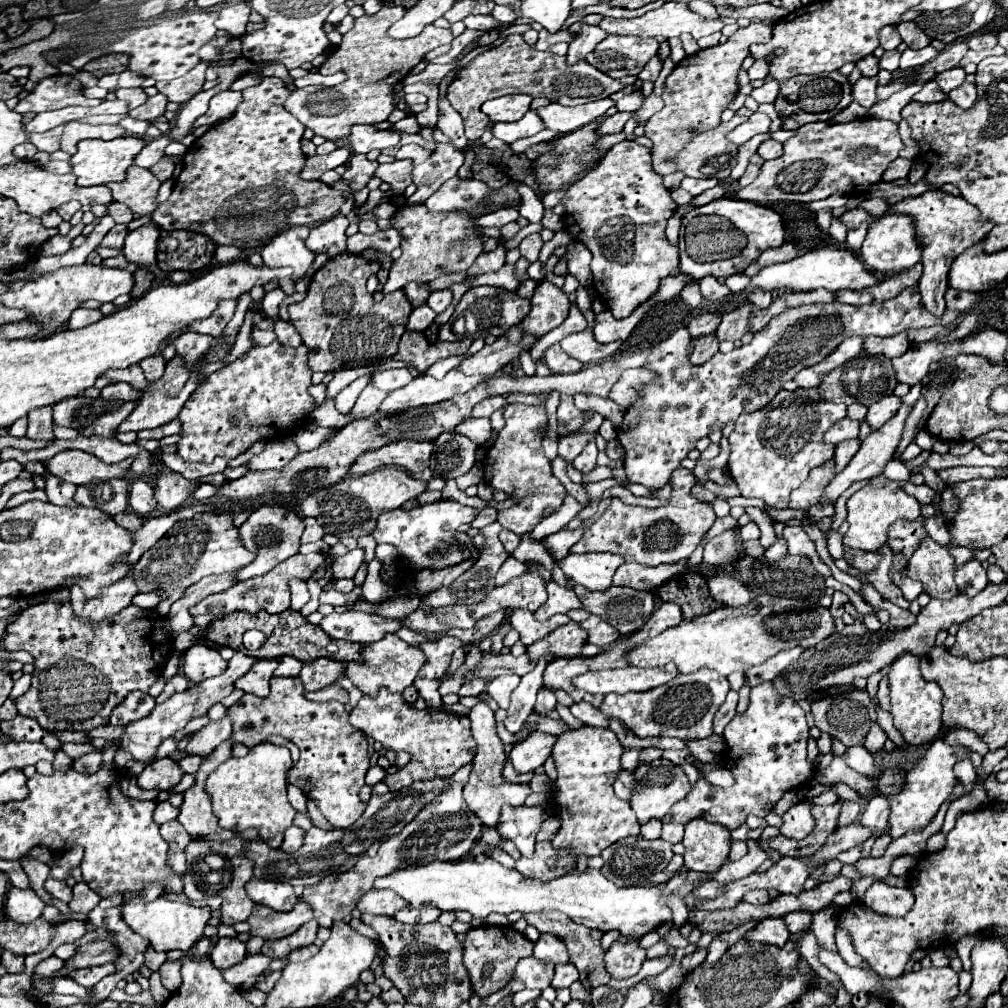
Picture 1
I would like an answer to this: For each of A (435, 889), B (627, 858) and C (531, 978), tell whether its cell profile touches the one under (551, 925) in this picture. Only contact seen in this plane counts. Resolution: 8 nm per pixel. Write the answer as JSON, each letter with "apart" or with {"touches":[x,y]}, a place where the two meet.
{"A":{"touches":[568,917]},"B":"apart","C":"apart"}

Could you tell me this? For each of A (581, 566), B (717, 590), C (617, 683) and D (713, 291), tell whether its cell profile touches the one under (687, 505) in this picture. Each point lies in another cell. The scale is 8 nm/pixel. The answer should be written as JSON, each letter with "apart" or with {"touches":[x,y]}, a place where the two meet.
{"A":{"touches":[600,551]},"B":"apart","C":"apart","D":"apart"}

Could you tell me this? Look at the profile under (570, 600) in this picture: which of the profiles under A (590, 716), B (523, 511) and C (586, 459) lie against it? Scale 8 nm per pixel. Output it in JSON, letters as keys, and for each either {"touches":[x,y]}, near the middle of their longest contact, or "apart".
{"A":"apart","B":"apart","C":"apart"}

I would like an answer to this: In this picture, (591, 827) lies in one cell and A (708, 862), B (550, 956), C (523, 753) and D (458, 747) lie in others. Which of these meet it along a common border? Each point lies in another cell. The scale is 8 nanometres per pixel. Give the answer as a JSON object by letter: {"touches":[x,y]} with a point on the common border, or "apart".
{"A":"apart","B":"apart","C":{"touches":[553,745]},"D":"apart"}

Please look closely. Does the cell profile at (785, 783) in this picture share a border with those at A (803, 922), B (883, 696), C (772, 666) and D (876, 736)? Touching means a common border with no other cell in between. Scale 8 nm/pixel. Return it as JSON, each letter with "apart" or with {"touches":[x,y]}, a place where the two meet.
{"A":"apart","B":"apart","C":{"touches":[761,682]},"D":"apart"}

